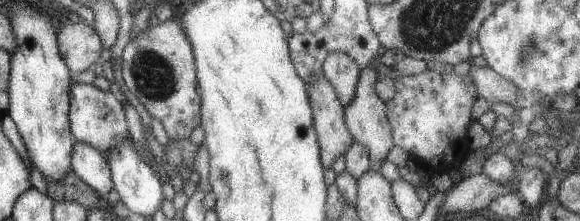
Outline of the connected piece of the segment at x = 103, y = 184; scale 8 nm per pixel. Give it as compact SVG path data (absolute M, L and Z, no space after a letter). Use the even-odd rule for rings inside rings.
M74 140L72 146L72 168L84 183L91 186L102 197L112 190L112 173L105 152L90 144Z

